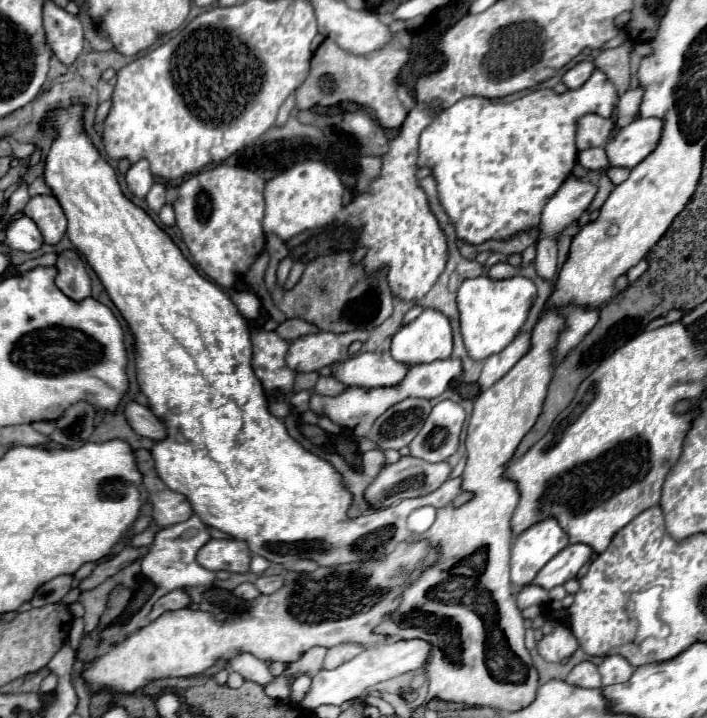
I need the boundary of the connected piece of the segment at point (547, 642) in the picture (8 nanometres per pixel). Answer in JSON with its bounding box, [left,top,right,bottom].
[537,625,579,661]

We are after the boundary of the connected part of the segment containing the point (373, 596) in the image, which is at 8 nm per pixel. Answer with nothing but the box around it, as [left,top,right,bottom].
[83,541,437,691]

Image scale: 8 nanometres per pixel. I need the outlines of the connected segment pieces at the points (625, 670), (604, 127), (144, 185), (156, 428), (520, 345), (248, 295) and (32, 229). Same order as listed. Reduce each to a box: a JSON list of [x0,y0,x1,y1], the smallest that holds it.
[[597,655,633,685],[577,115,615,149],[125,159,155,199],[123,401,165,441],[479,331,531,389],[231,291,259,319],[5,215,43,251]]

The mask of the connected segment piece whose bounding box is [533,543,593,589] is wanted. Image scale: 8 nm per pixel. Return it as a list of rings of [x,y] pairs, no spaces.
[[[585,543],[567,545],[537,573],[533,583],[541,585],[543,589],[553,589],[557,585],[563,585],[567,579],[577,577],[579,569],[591,559],[591,555],[593,555],[593,549]]]

